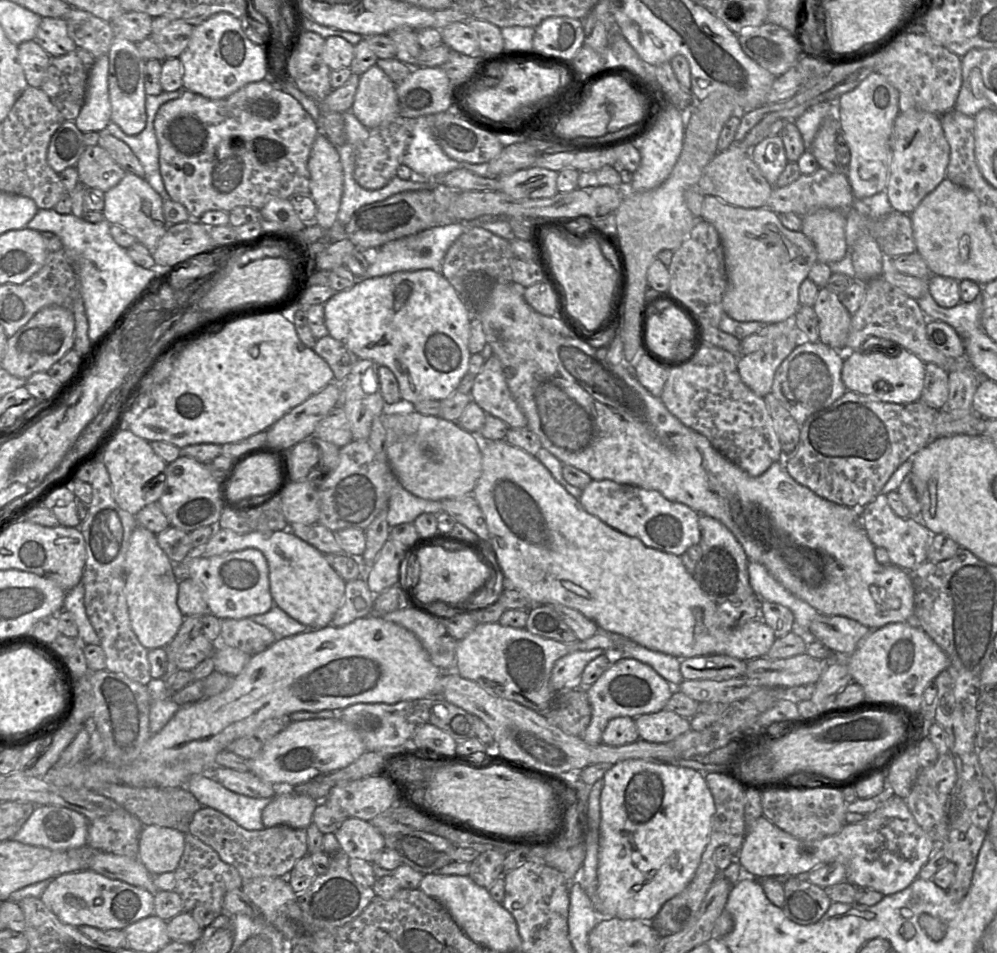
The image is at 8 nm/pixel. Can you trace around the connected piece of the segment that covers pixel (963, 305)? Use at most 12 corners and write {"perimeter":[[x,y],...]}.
{"perimeter":[[981,298],[939,306],[917,299],[928,320],[952,326],[963,341],[981,329]]}

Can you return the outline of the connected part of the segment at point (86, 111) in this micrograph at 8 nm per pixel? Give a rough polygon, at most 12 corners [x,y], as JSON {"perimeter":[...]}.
{"perimeter":[[109,57],[95,58],[82,108],[73,121],[82,132],[111,122]]}

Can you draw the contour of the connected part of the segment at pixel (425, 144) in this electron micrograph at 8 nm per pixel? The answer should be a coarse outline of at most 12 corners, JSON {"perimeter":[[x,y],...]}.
{"perimeter":[[434,114],[401,118],[411,136],[402,164],[435,179],[460,168],[489,178],[489,163],[456,161],[432,135]]}

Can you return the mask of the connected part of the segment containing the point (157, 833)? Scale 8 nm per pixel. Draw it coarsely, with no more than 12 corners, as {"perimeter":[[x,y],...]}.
{"perimeter":[[143,826],[140,861],[153,875],[174,872],[185,834]]}

